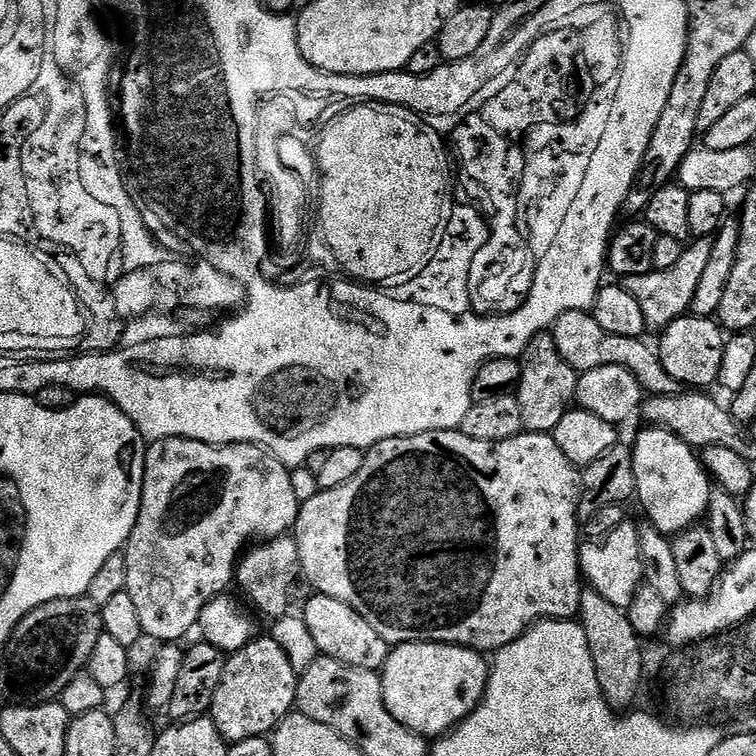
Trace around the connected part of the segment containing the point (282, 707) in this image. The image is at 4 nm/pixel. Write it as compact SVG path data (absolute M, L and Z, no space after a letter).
M253 638L244 649L231 653L225 659L222 682L218 682L218 690L214 694L210 713L210 718L220 732L221 738L229 745L234 745L243 740L259 736L267 737L271 734L280 725L282 718L286 718L288 713L296 708L297 679L298 675L290 664L286 651L271 638L264 638L264 640Z

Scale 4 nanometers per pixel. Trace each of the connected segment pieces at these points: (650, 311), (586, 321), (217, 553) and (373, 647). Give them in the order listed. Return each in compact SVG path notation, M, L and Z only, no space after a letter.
M693 239L685 247L682 258L678 258L677 264L670 266L670 270L665 272L653 270L645 276L623 277L623 288L630 294L634 294L638 306L642 306L644 326L649 333L663 334L670 326L670 322L689 315L694 302L694 294L698 290L698 282L702 282L702 274L706 274L706 265L710 262L712 246L713 241L711 239Z
M588 310L564 312L550 331L554 338L554 346L558 346L558 354L562 354L566 362L570 362L577 374L598 370L598 366L622 366L638 378L645 393L653 396L669 395L670 381L660 361L660 353L653 345L651 348L647 344L647 339L622 338L618 334L610 334L607 330L602 330L602 326L598 326L598 322Z
M167 436L164 440L153 440L147 445L146 451L144 453L144 489L142 490L142 502L140 503L140 513L136 519L136 525L134 530L130 534L126 545L126 551L124 552L124 557L126 558L126 590L130 594L130 598L134 598L134 606L138 610L138 618L142 622L142 630L144 631L145 637L151 638L153 636L156 640L164 640L160 642L180 642L184 635L188 631L195 629L199 622L199 615L202 614L203 607L206 606L208 602L214 599L216 596L223 596L229 591L228 587L233 587L234 577L236 574L236 565L245 551L246 545L249 542L255 541L257 538L275 538L277 536L283 536L285 534L291 533L296 526L296 519L300 513L301 503L298 500L296 494L294 494L294 487L291 482L292 474L288 465L282 463L278 458L274 458L268 453L264 448L259 448L257 444L207 444L206 442L198 442L197 440L191 440L190 438L178 438L177 436Z
M312 594L312 597L304 604L302 617L306 624L306 629L314 638L320 656L329 656L343 664L349 664L362 670L380 672L384 663L388 660L390 645L346 602L338 602L329 596Z

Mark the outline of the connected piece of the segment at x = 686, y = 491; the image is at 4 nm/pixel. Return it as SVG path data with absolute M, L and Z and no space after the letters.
M644 426L630 447L636 483L635 499L640 500L644 507L647 523L669 538L693 527L699 521L696 519L707 513L714 487L704 471L701 457L689 444L682 442L682 438L655 426Z

